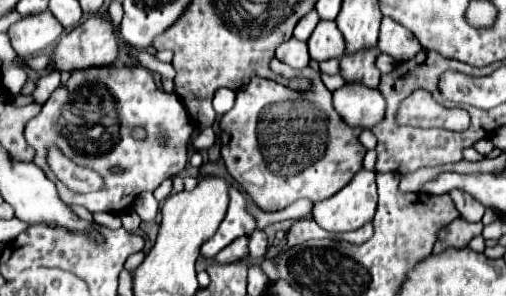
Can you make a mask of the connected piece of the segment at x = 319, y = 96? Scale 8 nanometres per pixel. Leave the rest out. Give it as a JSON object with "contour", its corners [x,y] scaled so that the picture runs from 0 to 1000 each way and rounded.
{"contour":[[[547,196],[536,203],[532,230],[567,264],[583,257],[611,264],[619,277],[619,297],[611,311],[587,311],[532,264],[500,264],[492,284],[468,304],[460,372],[437,392],[433,473],[437,473],[437,527],[460,608],[472,615],[472,628],[496,662],[496,676],[516,709],[547,716],[567,703],[591,669],[615,669],[619,682],[630,682],[666,655],[717,568],[717,527],[725,507],[709,480],[709,453],[717,446],[717,432],[682,419],[678,399],[662,378],[654,351],[654,311],[642,297],[634,243],[626,230],[603,223],[595,236],[583,236]]]}

